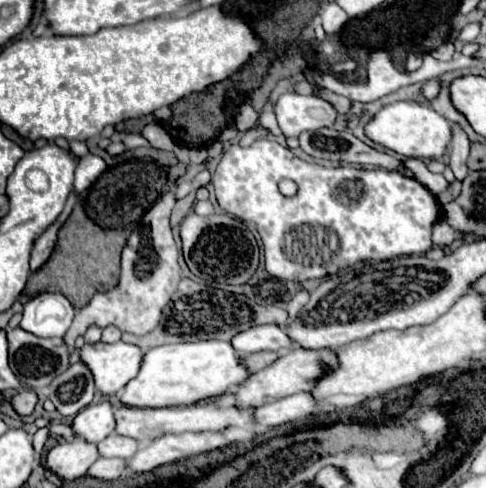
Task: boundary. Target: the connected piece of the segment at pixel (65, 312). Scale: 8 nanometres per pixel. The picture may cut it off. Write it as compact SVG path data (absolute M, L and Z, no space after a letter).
M38 293L22 311L20 329L36 337L62 337L74 317L74 307L62 293Z

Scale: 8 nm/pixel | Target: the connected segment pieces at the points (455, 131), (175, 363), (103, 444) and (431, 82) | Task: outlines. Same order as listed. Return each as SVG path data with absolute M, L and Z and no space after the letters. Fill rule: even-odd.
M452 123L452 141L450 141L448 149L450 149L450 167L456 175L456 179L462 181L462 177L466 177L466 173L468 173L466 159L468 159L468 151L470 151L470 141L458 123Z
M196 341L174 343L148 349L142 357L140 371L130 379L118 399L130 407L174 407L192 405L206 397L228 393L248 377L246 367L240 363L234 347L228 341Z
M116 433L108 435L96 447L102 457L120 457L120 459L130 459L138 449L136 441L130 441L130 437L118 437Z
M428 79L428 81L422 85L420 95L422 95L424 99L432 101L432 99L438 97L438 91L440 91L440 81L438 81L438 79Z

